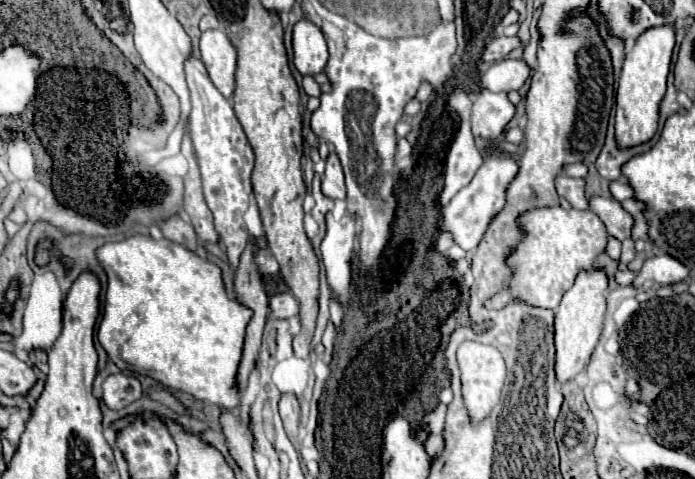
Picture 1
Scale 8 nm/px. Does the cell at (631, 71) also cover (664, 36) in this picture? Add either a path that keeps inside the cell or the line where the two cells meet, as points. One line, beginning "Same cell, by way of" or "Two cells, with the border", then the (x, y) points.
Same cell, by way of (647, 52)

